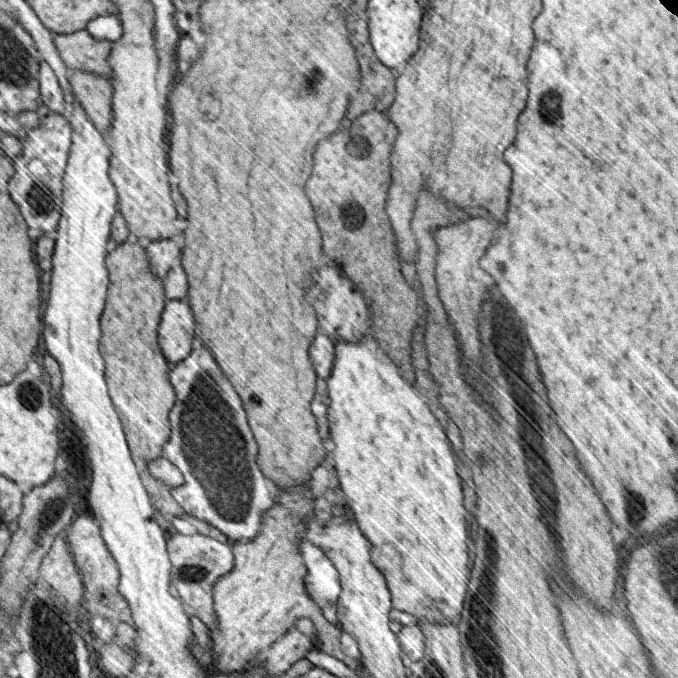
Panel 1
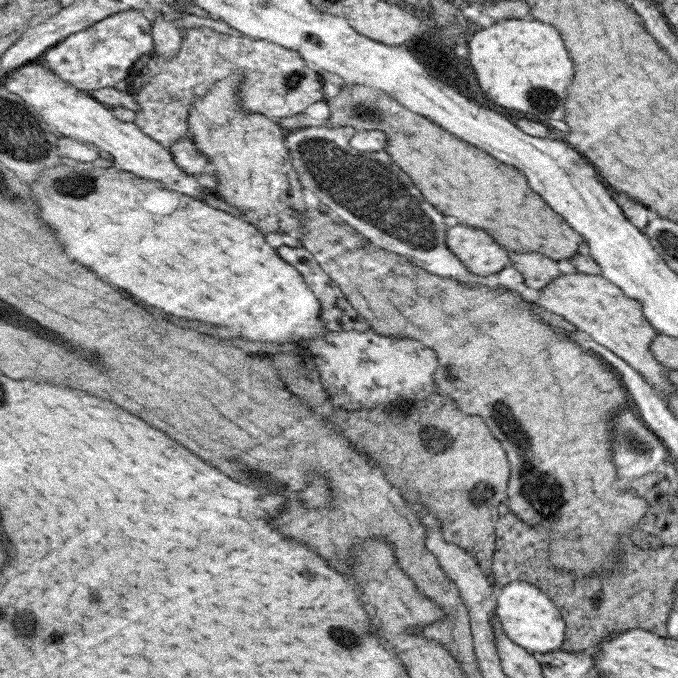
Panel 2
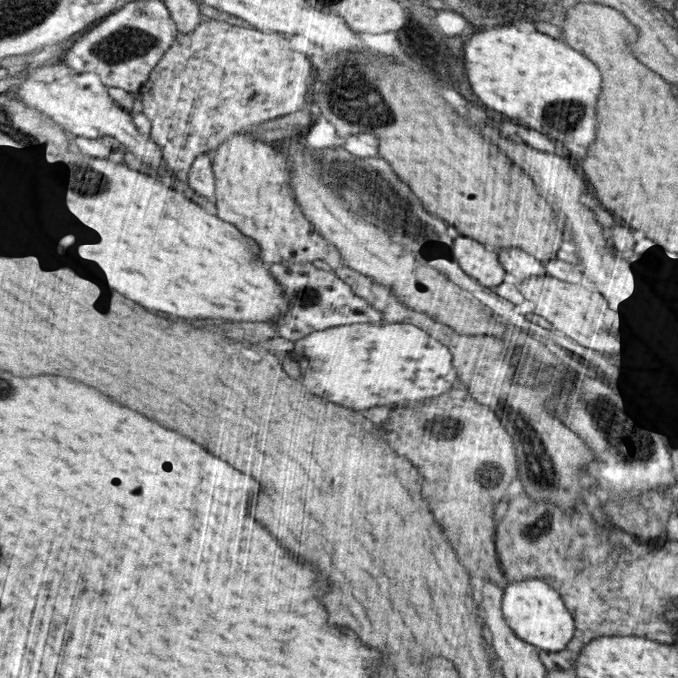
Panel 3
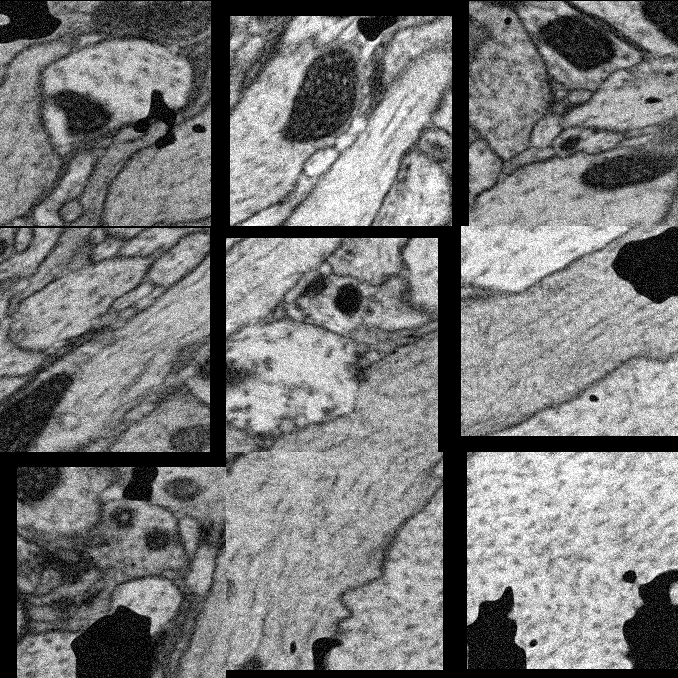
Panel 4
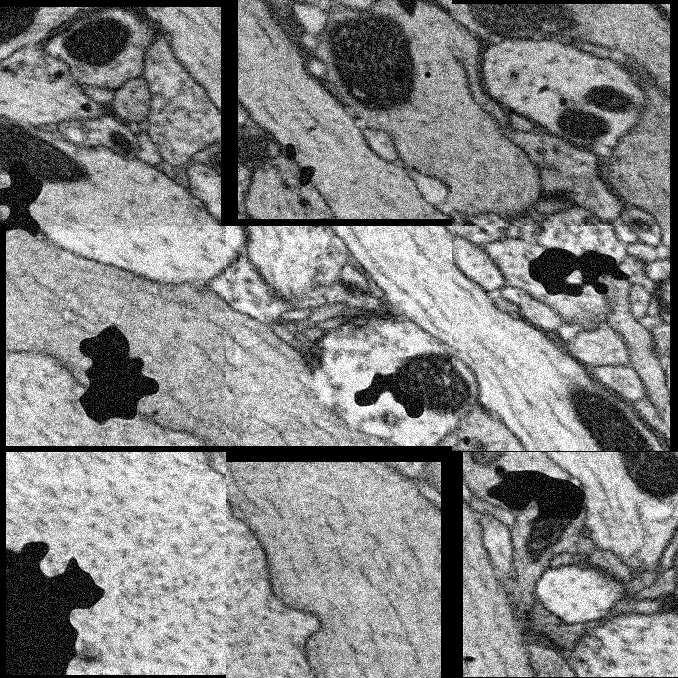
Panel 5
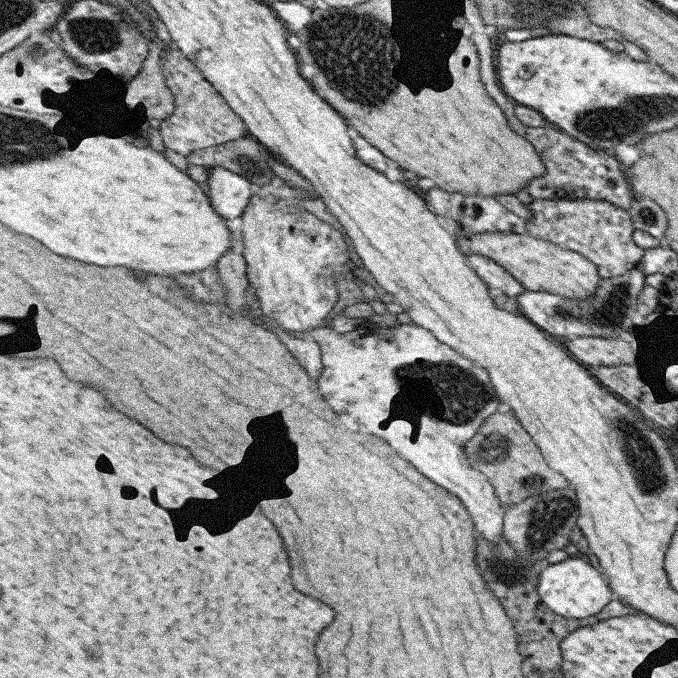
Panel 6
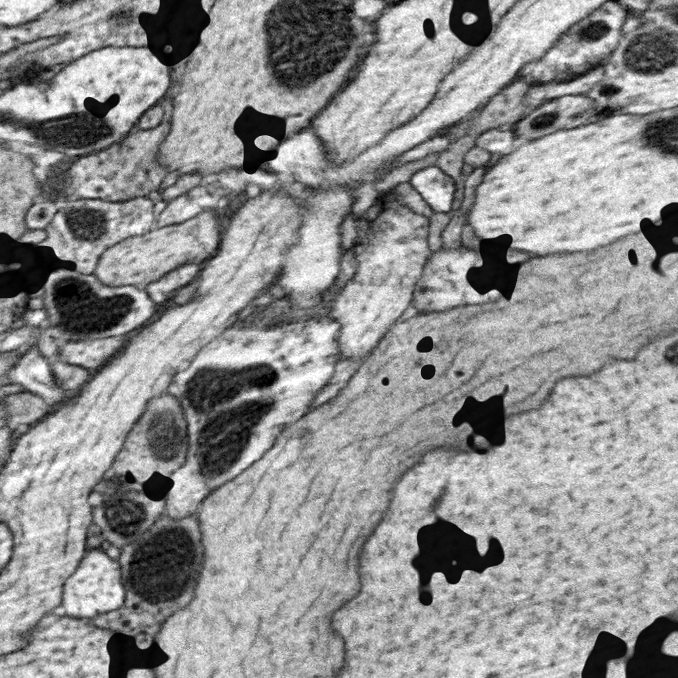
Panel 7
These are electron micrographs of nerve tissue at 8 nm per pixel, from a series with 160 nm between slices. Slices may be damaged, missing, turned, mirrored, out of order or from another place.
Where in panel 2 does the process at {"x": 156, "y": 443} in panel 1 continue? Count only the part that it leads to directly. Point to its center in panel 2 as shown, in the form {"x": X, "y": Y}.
{"x": 465, "y": 183}

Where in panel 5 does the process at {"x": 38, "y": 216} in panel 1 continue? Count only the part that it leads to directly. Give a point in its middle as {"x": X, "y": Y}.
{"x": 640, "y": 224}

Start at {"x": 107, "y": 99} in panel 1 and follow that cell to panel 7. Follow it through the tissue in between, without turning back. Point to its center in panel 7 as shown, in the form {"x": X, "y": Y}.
{"x": 92, "y": 353}

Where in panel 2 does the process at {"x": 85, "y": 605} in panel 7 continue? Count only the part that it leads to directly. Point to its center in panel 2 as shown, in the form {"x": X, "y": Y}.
{"x": 533, "y": 621}

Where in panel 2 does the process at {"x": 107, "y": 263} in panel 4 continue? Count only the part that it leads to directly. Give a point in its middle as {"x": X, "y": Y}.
{"x": 598, "y": 307}

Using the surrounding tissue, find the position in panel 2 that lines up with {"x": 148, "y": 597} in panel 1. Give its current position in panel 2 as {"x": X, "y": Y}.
{"x": 311, "y": 31}

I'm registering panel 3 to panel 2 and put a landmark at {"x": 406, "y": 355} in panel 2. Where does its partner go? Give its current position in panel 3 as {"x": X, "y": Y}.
{"x": 405, "y": 347}

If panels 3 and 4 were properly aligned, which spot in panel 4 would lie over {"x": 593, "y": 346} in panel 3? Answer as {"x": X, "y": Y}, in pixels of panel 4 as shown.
{"x": 38, "y": 353}

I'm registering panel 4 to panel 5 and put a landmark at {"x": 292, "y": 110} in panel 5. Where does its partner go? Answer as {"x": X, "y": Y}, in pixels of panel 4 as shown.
{"x": 396, "y": 120}

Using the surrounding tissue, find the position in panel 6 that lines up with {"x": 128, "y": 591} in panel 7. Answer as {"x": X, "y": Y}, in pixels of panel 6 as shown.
{"x": 547, "y": 587}

